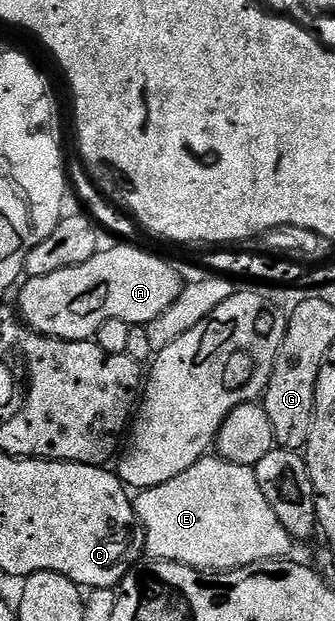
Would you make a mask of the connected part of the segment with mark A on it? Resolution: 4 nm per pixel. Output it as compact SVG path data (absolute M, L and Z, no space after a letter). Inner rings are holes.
M119 243L116 249L96 253L95 257L78 267L56 271L51 275L28 277L19 288L19 316L27 328L44 337L62 338L64 341L87 341L95 338L99 327L110 319L122 319L128 325L147 326L162 312L173 305L184 290L185 283L179 270L162 258L126 243Z

